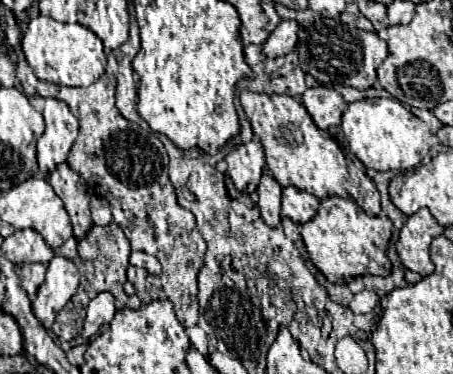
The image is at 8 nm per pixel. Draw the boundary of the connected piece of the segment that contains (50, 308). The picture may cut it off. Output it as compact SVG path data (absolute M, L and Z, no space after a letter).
M55 256L47 266L45 282L39 286L37 296L31 304L35 318L51 334L55 314L67 304L79 286L79 272L75 264L63 256Z

